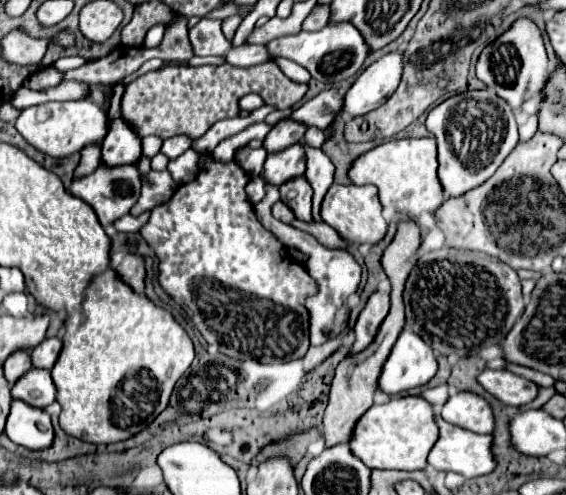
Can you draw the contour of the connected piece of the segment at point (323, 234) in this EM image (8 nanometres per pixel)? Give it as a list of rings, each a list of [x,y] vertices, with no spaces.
[[[294,219],[291,225],[302,231],[310,233],[313,235],[321,244],[328,248],[340,248],[346,249],[347,243],[341,239],[338,233],[330,228],[325,222],[320,223],[304,223],[303,221],[298,221]]]

